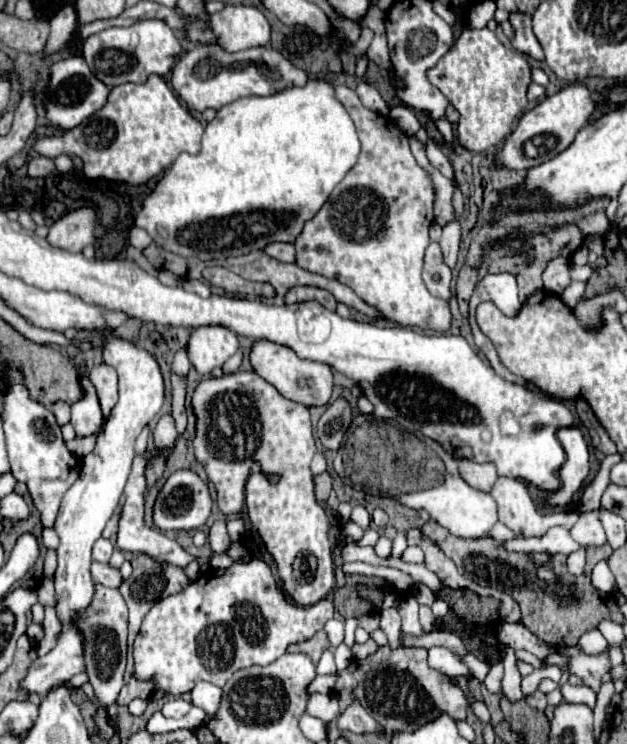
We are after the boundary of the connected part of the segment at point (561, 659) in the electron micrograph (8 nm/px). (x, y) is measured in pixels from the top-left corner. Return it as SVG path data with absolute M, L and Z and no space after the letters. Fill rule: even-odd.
M552 652L550 656L546 656L544 658L544 662L546 664L550 664L550 666L558 666L562 672L568 672L568 658L564 656L564 654L560 654L560 652Z

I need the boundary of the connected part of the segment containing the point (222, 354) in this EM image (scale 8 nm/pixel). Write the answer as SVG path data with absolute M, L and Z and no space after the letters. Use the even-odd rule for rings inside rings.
M202 326L190 334L188 358L198 374L210 374L212 368L222 366L236 350L238 338L222 326Z

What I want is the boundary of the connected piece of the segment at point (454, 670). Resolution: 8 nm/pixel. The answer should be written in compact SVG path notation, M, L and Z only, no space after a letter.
M434 646L430 650L430 666L444 672L446 676L464 676L468 680L472 680L472 674L470 670L448 650L448 648L442 648L442 646Z

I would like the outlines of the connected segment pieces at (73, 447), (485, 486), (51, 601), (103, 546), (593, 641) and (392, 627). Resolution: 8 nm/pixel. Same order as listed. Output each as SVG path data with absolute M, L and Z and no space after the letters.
M96 434L94 436L88 436L88 438L74 438L66 446L70 448L70 452L80 454L80 456L86 456L86 454L90 454L94 450L94 440L96 440Z
M460 460L460 474L470 486L482 492L490 492L498 480L494 464L478 464L474 460Z
M44 578L40 588L38 588L38 600L42 606L56 606L56 592L54 592L54 582L50 578Z
M100 538L100 540L96 540L96 544L94 544L94 548L92 548L92 560L108 562L110 556L112 556L112 550L114 550L112 542L106 540L106 538Z
M592 630L592 632L586 632L580 640L578 640L578 648L588 654L588 656L594 656L594 654L602 654L606 648L608 648L608 642L606 638L598 632L598 630Z
M388 608L388 610L382 610L380 616L382 616L380 628L388 636L388 646L398 648L400 646L400 614L398 614L398 610Z

